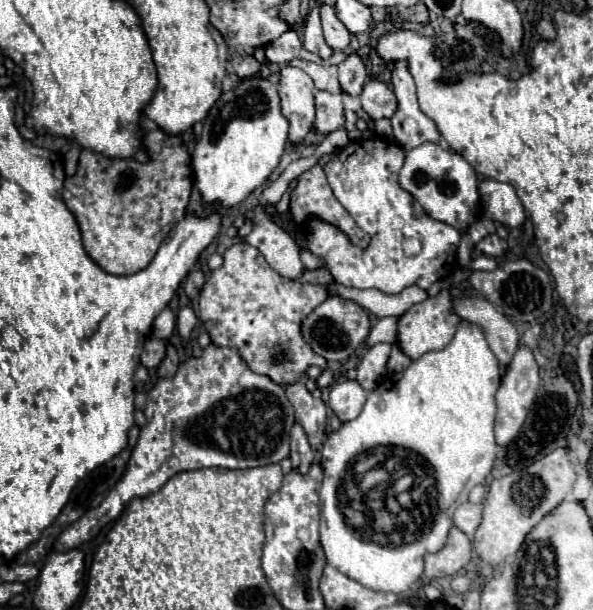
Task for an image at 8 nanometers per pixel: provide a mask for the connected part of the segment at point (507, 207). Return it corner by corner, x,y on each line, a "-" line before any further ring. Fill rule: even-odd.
485,179
479,185
481,197
487,203
487,211
493,221
503,223
505,227
519,227
525,221
525,209
515,193
511,183
499,183
493,179

